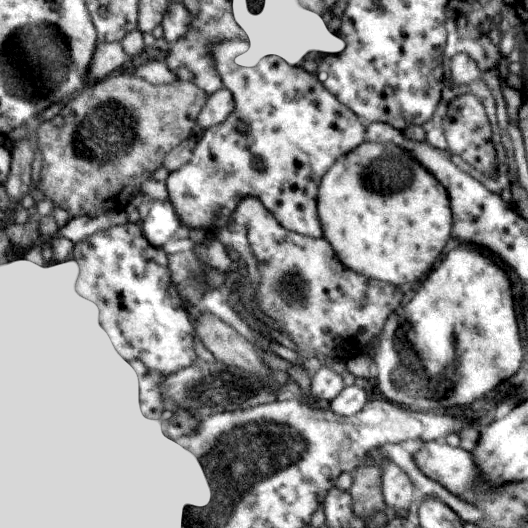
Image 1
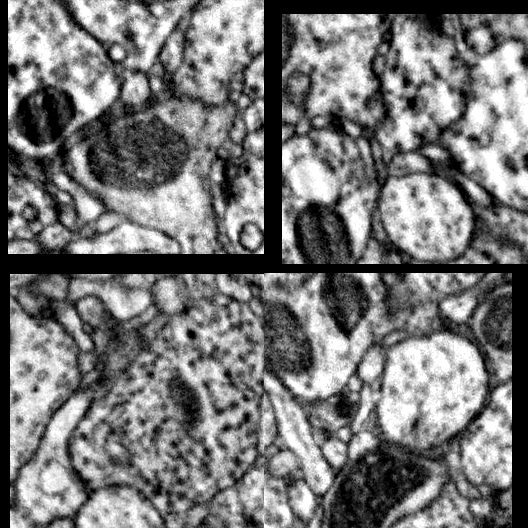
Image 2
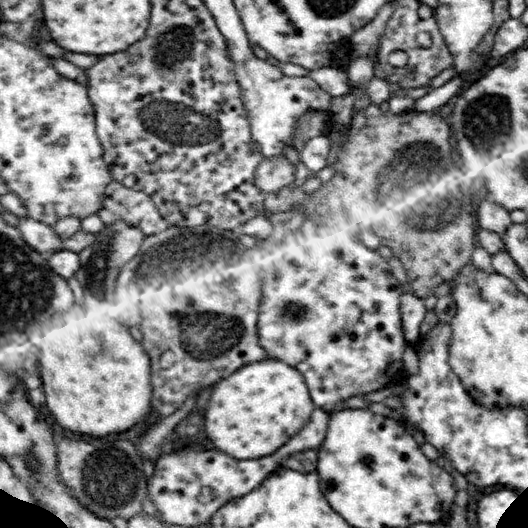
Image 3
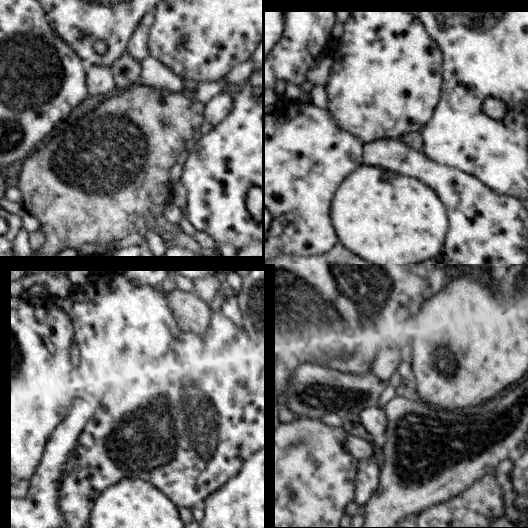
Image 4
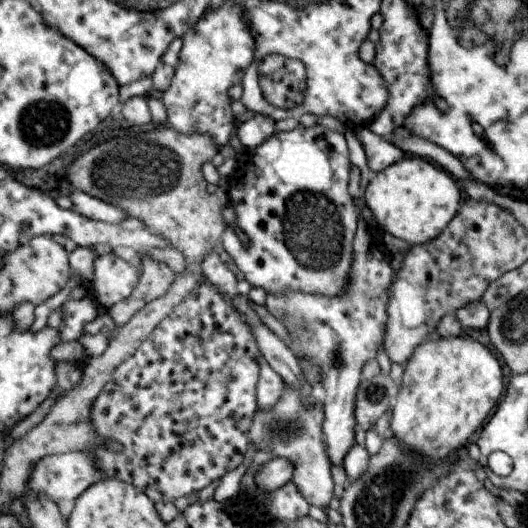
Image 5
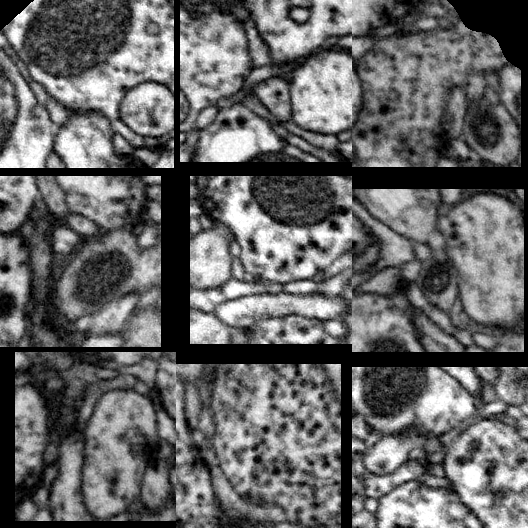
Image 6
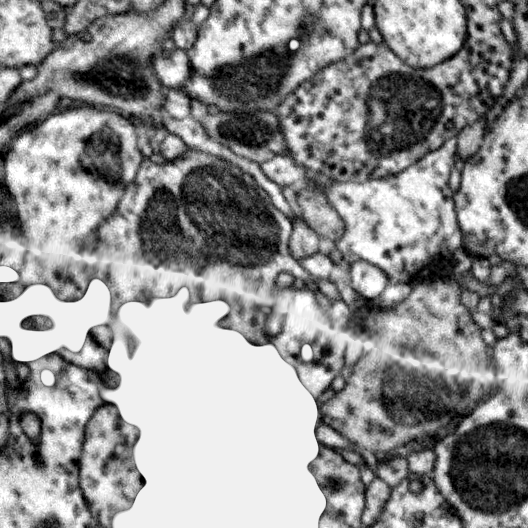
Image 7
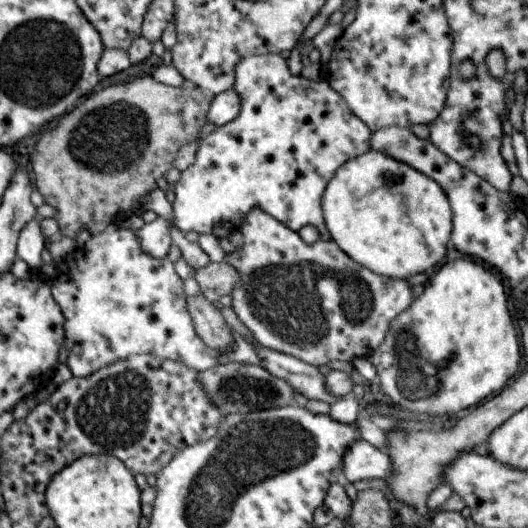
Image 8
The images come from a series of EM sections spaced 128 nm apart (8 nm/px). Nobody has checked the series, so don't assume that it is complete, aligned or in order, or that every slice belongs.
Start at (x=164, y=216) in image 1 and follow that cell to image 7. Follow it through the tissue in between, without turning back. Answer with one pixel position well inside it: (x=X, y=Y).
(x=369, y=280)

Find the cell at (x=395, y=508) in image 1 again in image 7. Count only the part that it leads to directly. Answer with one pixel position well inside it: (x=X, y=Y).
(x=172, y=68)

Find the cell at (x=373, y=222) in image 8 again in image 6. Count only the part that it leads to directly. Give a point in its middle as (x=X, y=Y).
(x=333, y=90)

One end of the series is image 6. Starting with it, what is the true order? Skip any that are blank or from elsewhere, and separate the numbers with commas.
6, 5, 2, 3, 4, 7, 8, 1

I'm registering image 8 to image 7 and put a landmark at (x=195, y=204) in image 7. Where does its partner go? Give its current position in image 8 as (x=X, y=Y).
(x=324, y=322)

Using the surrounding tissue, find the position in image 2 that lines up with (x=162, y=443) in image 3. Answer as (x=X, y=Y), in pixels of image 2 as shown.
(x=460, y=285)

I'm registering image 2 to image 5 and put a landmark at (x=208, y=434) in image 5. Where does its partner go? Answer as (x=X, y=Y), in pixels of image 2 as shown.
(x=218, y=444)

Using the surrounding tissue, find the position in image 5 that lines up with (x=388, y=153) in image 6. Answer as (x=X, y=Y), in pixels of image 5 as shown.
(x=429, y=283)

